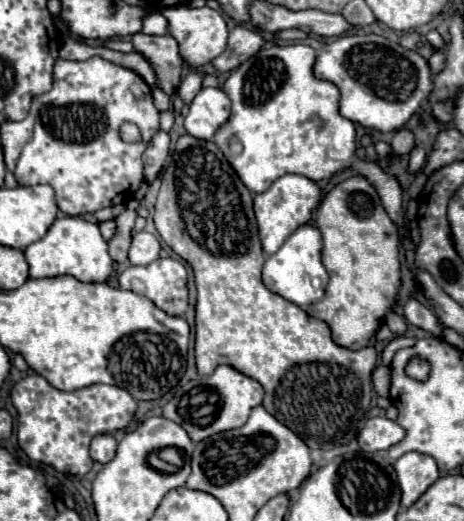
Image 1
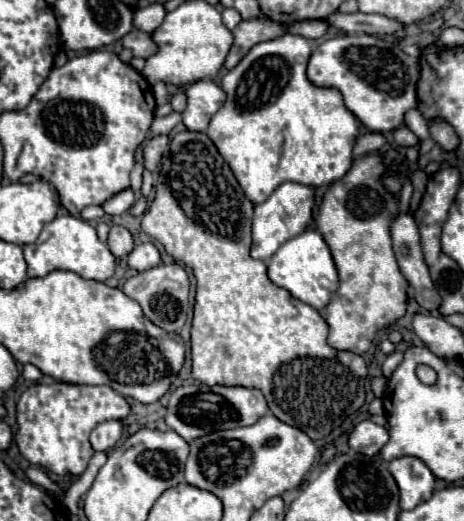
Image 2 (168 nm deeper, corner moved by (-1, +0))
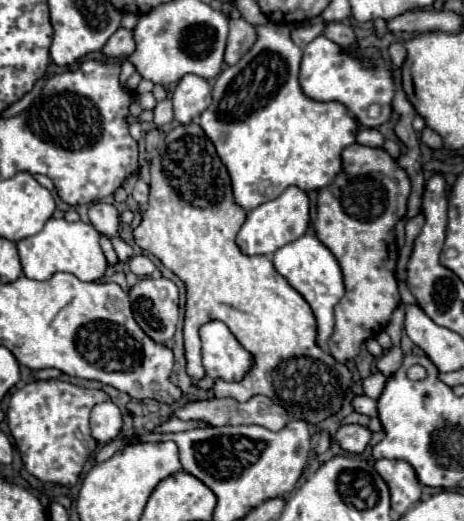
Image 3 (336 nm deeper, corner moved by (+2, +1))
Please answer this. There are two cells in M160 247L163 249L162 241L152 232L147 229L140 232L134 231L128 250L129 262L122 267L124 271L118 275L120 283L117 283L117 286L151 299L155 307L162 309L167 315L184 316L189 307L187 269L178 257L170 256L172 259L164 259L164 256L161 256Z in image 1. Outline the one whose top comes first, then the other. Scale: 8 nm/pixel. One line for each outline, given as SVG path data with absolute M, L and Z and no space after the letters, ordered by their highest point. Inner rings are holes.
M147 229L133 232L131 244L128 250L128 264L148 265L161 257L160 247L163 249L162 241Z
M164 256L148 263L148 265L124 265L122 273L118 275L117 286L151 299L155 307L162 309L167 315L184 316L187 311L189 293L187 288L187 269L178 257L164 259Z

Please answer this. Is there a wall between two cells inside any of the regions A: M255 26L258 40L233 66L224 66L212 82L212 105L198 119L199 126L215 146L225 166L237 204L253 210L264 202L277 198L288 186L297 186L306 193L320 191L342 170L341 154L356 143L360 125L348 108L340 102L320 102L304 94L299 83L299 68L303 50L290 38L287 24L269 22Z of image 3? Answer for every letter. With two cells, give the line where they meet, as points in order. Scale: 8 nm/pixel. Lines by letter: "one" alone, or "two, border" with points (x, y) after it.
A: one

